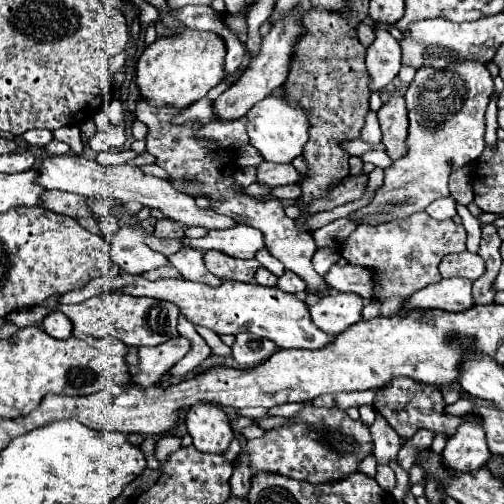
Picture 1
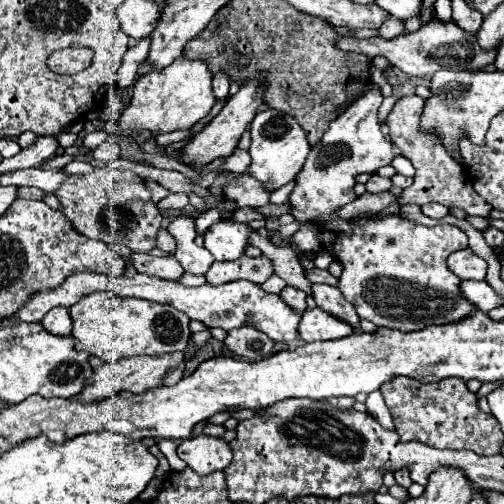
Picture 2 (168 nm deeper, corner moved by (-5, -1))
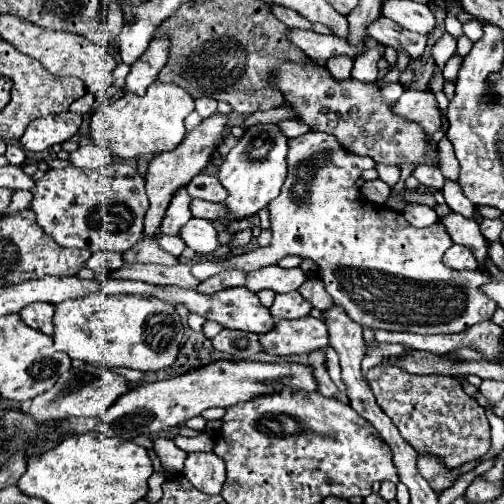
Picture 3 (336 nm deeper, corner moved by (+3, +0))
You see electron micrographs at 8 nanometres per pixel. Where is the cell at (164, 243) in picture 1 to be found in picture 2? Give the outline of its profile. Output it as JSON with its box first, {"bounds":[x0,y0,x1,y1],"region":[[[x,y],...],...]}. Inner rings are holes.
{"bounds":[54,166,162,252],"region":[[[102,166],[92,174],[68,178],[54,194],[64,208],[64,216],[80,234],[104,240],[106,244],[126,244],[132,252],[150,252],[156,248],[156,232],[160,230],[162,214],[148,196],[142,178],[134,172]]]}

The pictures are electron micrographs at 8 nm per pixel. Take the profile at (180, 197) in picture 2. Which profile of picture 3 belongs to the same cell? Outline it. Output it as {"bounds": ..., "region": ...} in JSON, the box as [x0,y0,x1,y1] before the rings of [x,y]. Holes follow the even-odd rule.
{"bounds":[192,201,226,219],"region":[[[192,201],[192,217],[202,217],[202,219],[218,219],[226,213],[226,207],[220,203],[208,203],[208,201]]]}

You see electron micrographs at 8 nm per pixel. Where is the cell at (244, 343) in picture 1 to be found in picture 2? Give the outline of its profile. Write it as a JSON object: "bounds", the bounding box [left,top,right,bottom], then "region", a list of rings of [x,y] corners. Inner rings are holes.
{"bounds":[224,326,274,362],"region":[[[252,326],[230,330],[224,344],[228,346],[230,352],[250,362],[256,362],[256,360],[262,360],[264,356],[274,354],[274,342],[268,336],[264,336],[264,332]]]}

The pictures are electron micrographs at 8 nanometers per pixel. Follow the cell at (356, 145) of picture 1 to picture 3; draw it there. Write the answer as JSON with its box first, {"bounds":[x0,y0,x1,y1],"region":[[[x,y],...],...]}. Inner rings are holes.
{"bounds":[192,133,496,335],"region":[[[306,133],[306,135],[300,135],[300,137],[294,137],[288,141],[288,177],[284,181],[284,187],[280,191],[280,195],[270,201],[268,205],[268,213],[270,213],[270,221],[272,221],[272,243],[264,249],[254,249],[250,253],[244,253],[244,255],[236,255],[236,257],[230,257],[230,259],[224,259],[224,261],[198,261],[192,265],[192,275],[200,281],[204,279],[210,279],[212,275],[218,275],[220,271],[224,269],[240,269],[240,271],[254,271],[254,269],[262,269],[262,267],[268,267],[268,265],[274,265],[276,261],[280,261],[282,257],[286,255],[296,255],[300,259],[310,259],[314,261],[314,265],[318,267],[318,277],[320,281],[324,283],[324,289],[332,295],[334,303],[344,307],[344,311],[348,313],[348,317],[356,323],[360,323],[362,327],[370,327],[370,329],[386,329],[386,331],[408,331],[408,333],[418,333],[418,335],[434,335],[434,333],[460,333],[476,323],[482,323],[482,321],[488,321],[494,311],[496,311],[496,303],[492,303],[492,299],[488,299],[480,287],[468,287],[468,283],[462,283],[462,277],[460,273],[456,277],[452,277],[452,269],[448,269],[444,263],[442,263],[442,257],[446,250],[453,245],[453,241],[450,239],[445,227],[440,222],[434,223],[432,227],[424,227],[424,229],[418,229],[418,227],[412,227],[404,215],[400,211],[392,211],[384,205],[370,205],[370,203],[364,203],[360,199],[360,187],[356,185],[356,179],[360,179],[362,171],[364,169],[372,169],[376,163],[370,159],[370,157],[356,157],[352,153],[348,153],[346,149],[342,149],[338,145],[338,141],[332,137],[332,135],[326,135],[326,133]]]}

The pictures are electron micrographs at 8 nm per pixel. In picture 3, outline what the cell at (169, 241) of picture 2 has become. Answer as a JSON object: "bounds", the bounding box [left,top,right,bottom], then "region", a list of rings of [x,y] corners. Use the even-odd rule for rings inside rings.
{"bounds":[122,237,178,265],"region":[[[146,237],[140,239],[140,243],[136,243],[136,247],[130,247],[128,251],[122,253],[124,263],[132,265],[132,263],[158,263],[158,265],[176,265],[178,259],[166,251],[162,251],[156,243],[154,237]]]}

